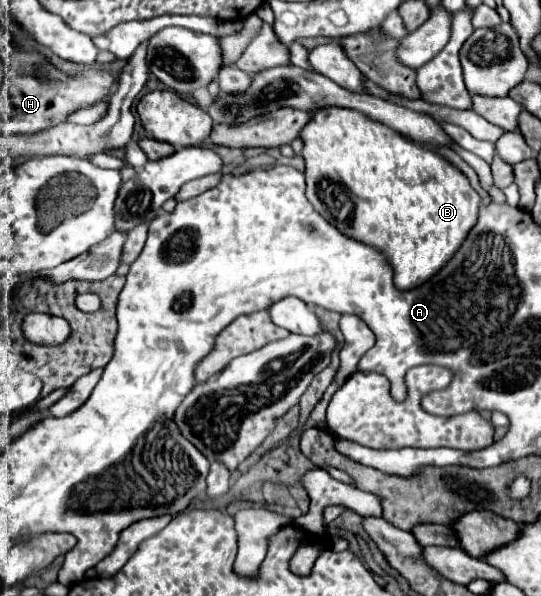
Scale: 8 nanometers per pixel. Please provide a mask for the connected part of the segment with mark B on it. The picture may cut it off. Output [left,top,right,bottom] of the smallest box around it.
[300,107,480,291]

